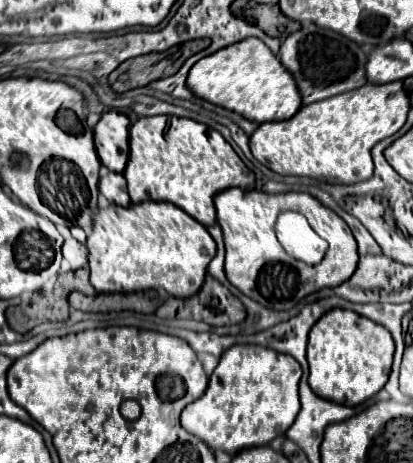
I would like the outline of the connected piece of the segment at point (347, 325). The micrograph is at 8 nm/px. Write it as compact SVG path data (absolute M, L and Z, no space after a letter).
M332 309L310 331L308 339L308 383L316 395L340 405L360 405L376 395L388 381L392 369L394 339L382 325L346 309Z

